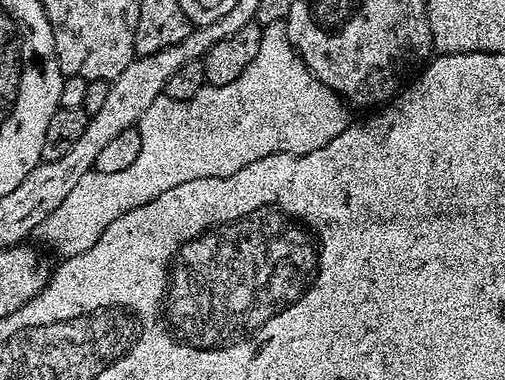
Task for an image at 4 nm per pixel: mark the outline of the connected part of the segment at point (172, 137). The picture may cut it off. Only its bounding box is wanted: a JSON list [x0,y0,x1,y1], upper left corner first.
[38,22,349,259]

